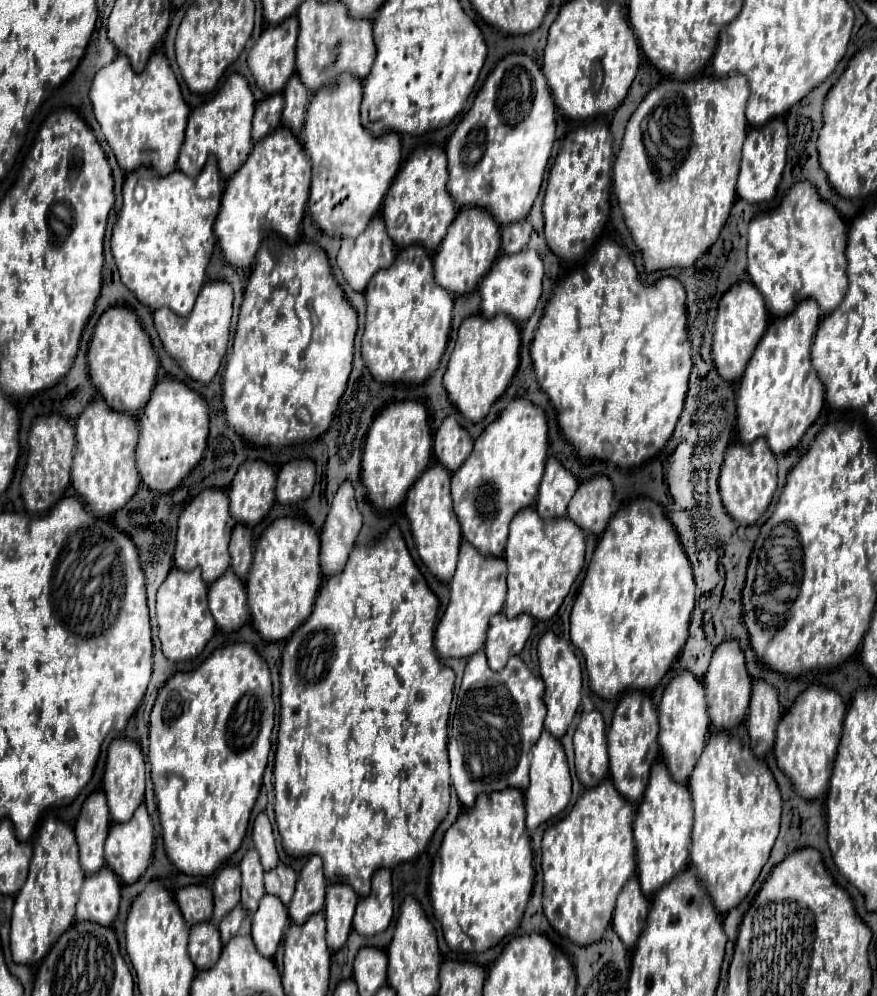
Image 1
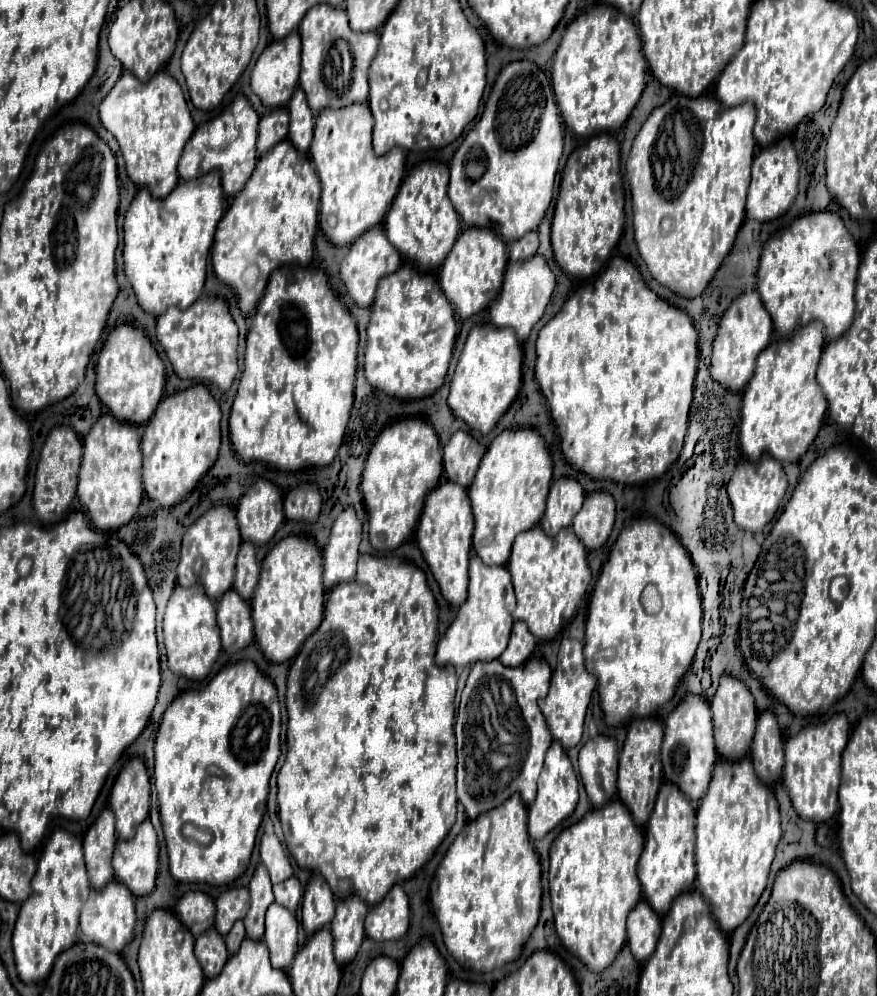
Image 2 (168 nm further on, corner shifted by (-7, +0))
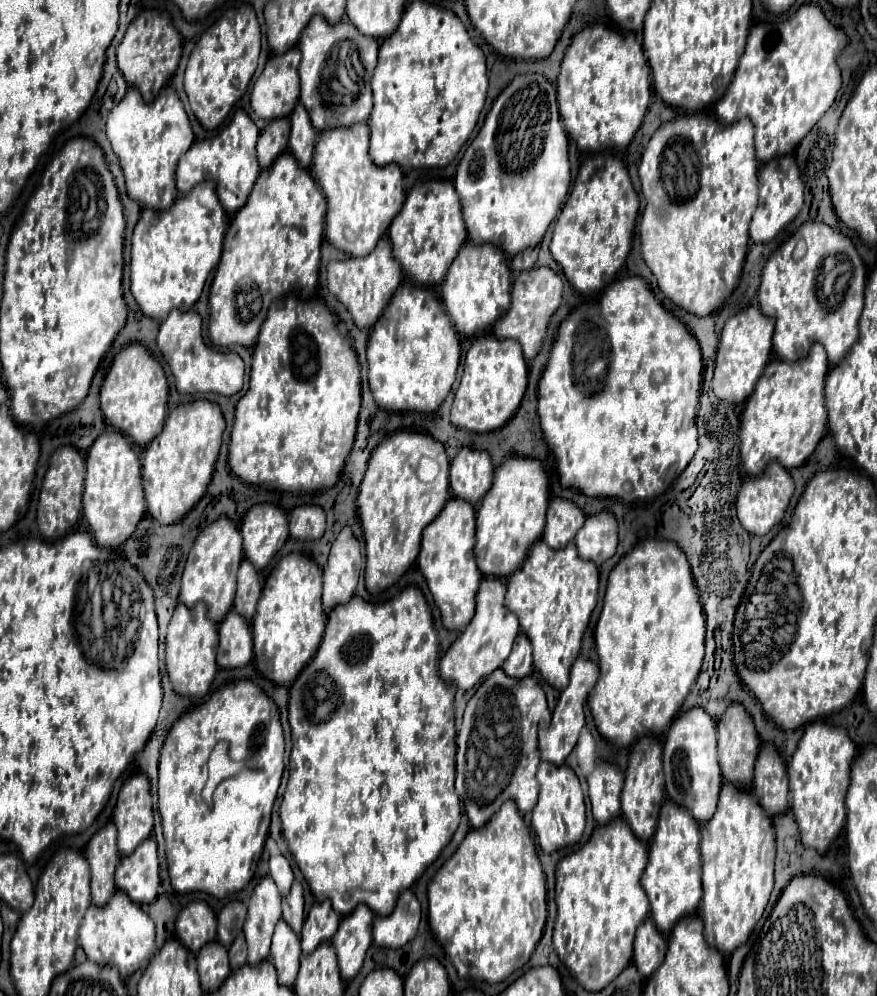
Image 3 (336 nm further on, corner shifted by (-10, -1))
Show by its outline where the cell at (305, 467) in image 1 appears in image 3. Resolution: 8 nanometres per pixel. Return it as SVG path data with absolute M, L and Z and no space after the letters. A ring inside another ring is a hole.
M303 504L289 514L291 536L299 540L317 540L325 530L325 512L321 506Z

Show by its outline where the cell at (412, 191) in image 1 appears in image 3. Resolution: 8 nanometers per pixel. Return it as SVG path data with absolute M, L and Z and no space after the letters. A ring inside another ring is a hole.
M429 180L415 184L389 228L389 238L405 274L419 284L441 284L451 260L467 240L465 222L461 216L459 196L451 180Z

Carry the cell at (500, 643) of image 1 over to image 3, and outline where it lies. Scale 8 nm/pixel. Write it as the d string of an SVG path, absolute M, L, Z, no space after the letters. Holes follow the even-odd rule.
M521 632L515 638L513 650L509 654L509 658L503 664L503 670L507 676L515 676L515 678L523 678L527 674L533 672L533 660L531 660L531 640L527 640L527 634Z

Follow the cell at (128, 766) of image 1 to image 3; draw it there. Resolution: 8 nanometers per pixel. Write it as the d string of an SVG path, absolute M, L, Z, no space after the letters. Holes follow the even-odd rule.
M135 774L125 780L113 810L113 822L119 838L121 856L131 854L153 832L153 798L149 792L149 778Z

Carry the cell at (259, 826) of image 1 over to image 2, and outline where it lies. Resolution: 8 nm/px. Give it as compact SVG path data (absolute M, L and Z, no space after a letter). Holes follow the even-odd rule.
M264 835L260 841L260 859L270 871L272 883L282 883L292 877L292 865L276 835Z

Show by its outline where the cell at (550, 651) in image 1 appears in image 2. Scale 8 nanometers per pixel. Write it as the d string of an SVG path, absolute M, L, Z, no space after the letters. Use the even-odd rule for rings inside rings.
M564 637L560 643L560 653L558 653L558 667L552 675L552 683L550 683L550 691L546 695L546 699L542 699L540 711L546 719L546 725L552 733L552 737L568 751L570 747L574 747L584 731L584 715L586 715L586 707L592 699L592 691L596 687L596 677L586 669L586 661L584 661L584 643L578 639L570 639Z

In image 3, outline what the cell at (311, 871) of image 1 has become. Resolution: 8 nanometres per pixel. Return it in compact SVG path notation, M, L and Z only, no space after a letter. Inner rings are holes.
M317 902L311 906L303 932L301 932L301 940L303 940L303 954L313 952L321 942L331 940L331 936L335 934L335 930L339 928L339 920L341 916L331 908L331 902Z

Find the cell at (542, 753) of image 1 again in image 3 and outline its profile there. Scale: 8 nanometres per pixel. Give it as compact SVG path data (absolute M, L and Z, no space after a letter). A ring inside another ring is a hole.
M541 762L537 770L537 782L541 784L541 792L539 802L533 808L531 828L535 832L541 850L551 854L553 850L559 850L567 844L575 844L581 840L585 828L585 800L577 774L565 764L557 766L551 762Z

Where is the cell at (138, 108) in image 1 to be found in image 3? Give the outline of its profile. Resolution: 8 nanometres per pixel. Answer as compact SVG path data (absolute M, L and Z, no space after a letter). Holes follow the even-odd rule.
M129 86L123 100L107 116L107 138L121 160L127 194L145 208L167 210L177 196L177 162L195 140L191 122L177 92L171 86L167 86L163 88L163 92L159 92L159 96L153 102L143 102L141 92L135 86ZM161 118L165 118L165 122ZM151 134L157 136L159 154L151 152Z

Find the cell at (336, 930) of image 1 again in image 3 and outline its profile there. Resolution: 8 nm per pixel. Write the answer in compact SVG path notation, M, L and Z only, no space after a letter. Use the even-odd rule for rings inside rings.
M359 904L351 916L343 916L339 930L333 936L333 948L339 958L339 970L343 980L351 980L363 966L365 952L371 944L373 912L367 904Z

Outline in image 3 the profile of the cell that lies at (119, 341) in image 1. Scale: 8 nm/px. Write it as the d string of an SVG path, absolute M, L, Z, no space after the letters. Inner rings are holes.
M129 344L125 346L113 360L109 374L103 380L99 400L103 414L115 430L129 436L135 444L147 446L165 424L167 416L167 378L163 372L163 366L157 362L155 356L151 356L141 344Z

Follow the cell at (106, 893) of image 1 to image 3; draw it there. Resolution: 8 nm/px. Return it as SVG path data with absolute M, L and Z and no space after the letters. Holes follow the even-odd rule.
M117 890L113 898L105 906L89 906L81 928L79 928L79 944L83 946L89 960L97 964L111 964L119 970L123 978L131 976L135 970L145 968L145 964L155 954L155 924L153 920L129 900L123 890Z

